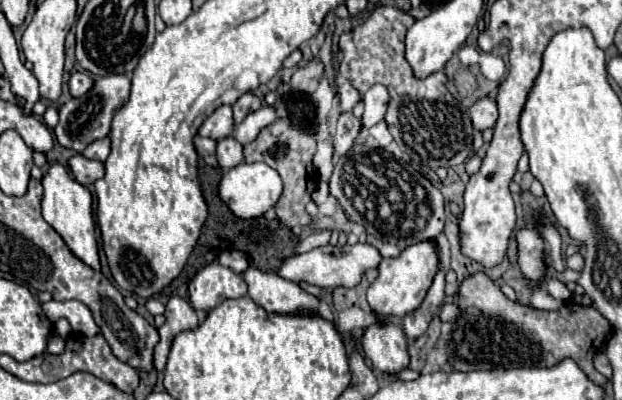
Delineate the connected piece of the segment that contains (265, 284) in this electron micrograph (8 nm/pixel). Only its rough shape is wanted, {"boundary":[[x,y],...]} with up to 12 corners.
{"boundary":[[257,267],[249,297],[271,313],[317,311],[319,299]]}

